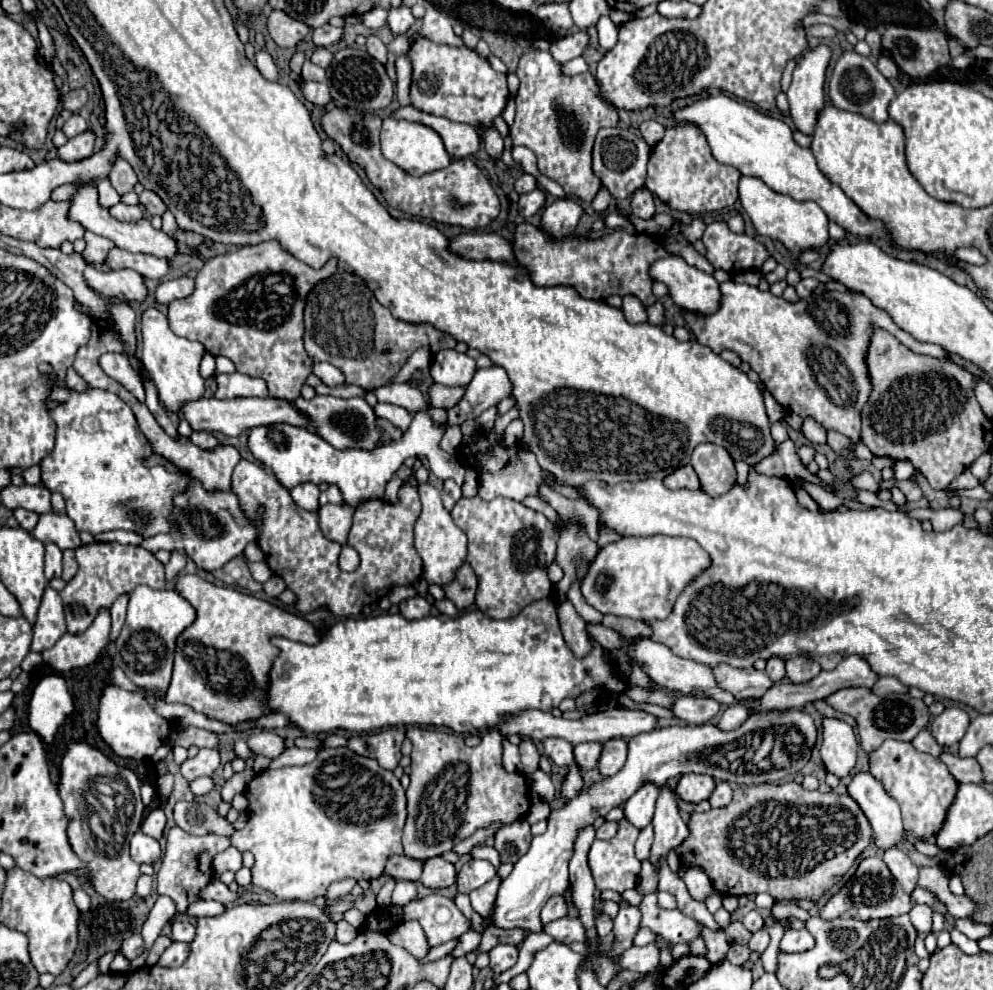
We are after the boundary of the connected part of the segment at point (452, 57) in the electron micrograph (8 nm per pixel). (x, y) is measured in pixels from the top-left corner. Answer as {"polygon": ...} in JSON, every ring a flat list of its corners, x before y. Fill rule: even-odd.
{"polygon":[[420,36,412,42,408,50,408,58,412,60,414,74,412,74,412,88,410,100,412,106,434,114,444,116,452,122,466,122,466,124,486,124,490,126,492,120,502,114,508,102,508,84,506,76,494,72,486,58,480,58,474,50,450,48,430,42,428,38]]}

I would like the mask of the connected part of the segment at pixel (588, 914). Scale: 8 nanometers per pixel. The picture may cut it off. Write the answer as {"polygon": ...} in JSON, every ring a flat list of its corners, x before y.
{"polygon":[[586,826,576,836,574,856,570,860,570,886,572,900,580,910,580,920,588,930,588,944,596,944,596,928,594,928,594,880,588,868,588,850,594,842,594,826]]}

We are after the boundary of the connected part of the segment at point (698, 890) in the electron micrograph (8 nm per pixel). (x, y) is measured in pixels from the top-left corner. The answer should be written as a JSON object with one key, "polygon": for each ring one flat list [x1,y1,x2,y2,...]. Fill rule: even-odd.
{"polygon":[[690,866,682,878,688,886,688,892,696,898,696,900,704,900,710,890,712,890,712,884,710,884,710,878,708,874,704,874,704,870,700,870,700,866]]}

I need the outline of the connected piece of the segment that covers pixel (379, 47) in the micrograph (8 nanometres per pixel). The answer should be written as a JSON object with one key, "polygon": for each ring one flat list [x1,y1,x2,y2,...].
{"polygon":[[368,36,366,48,368,48,368,54,374,56,380,64,386,64,388,62,388,50,386,50,386,46,376,36]]}

